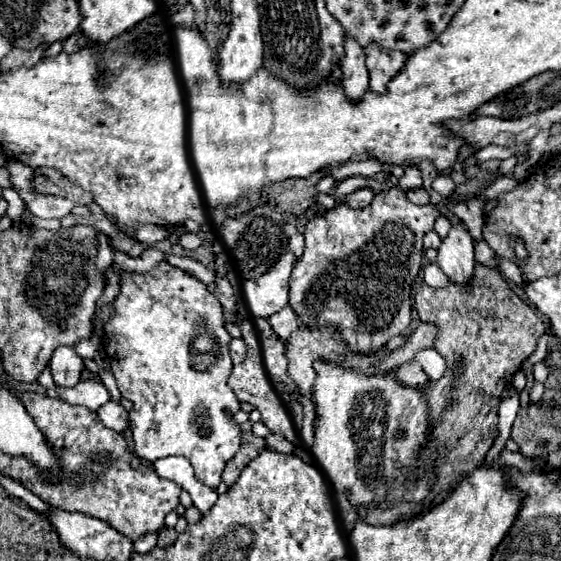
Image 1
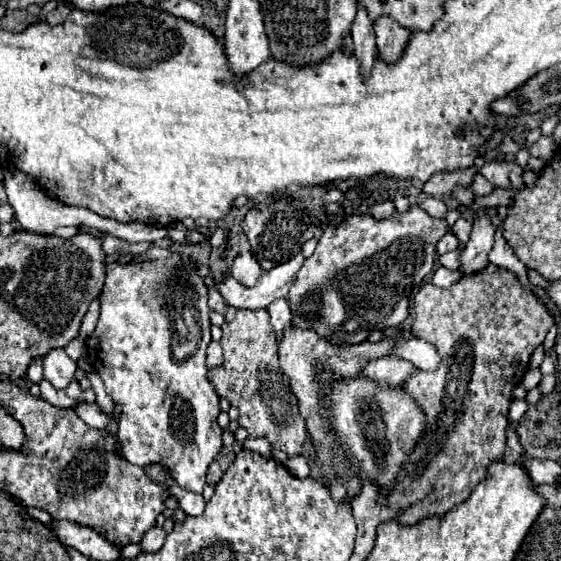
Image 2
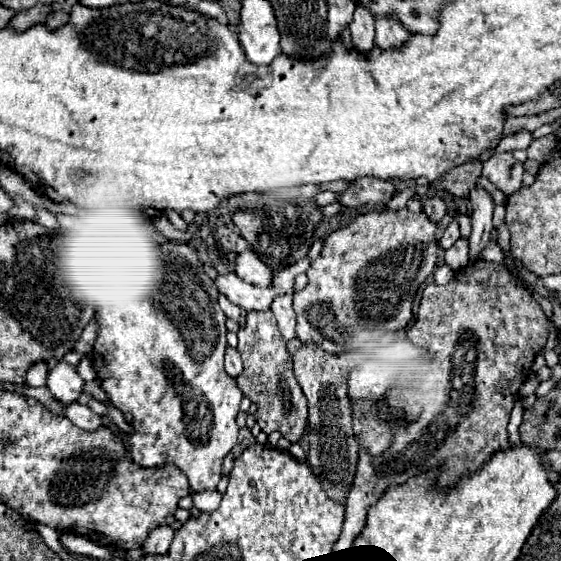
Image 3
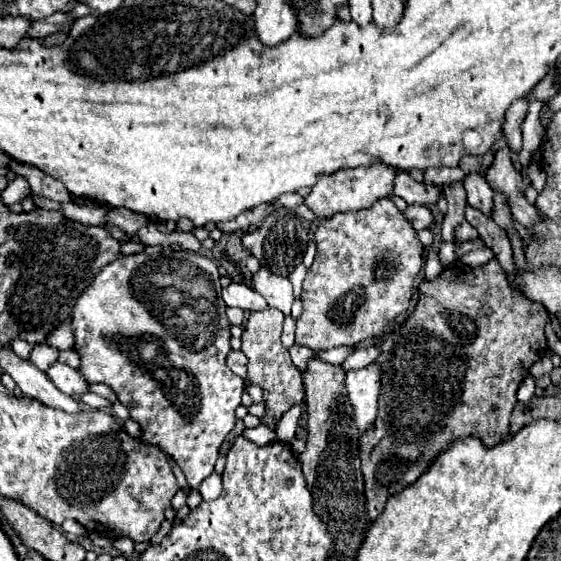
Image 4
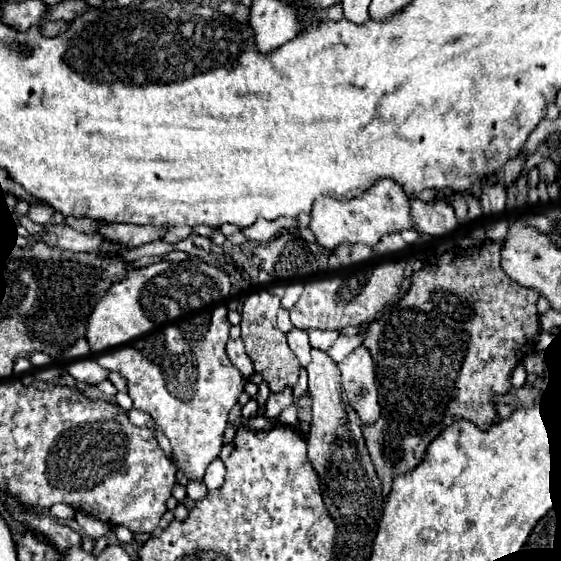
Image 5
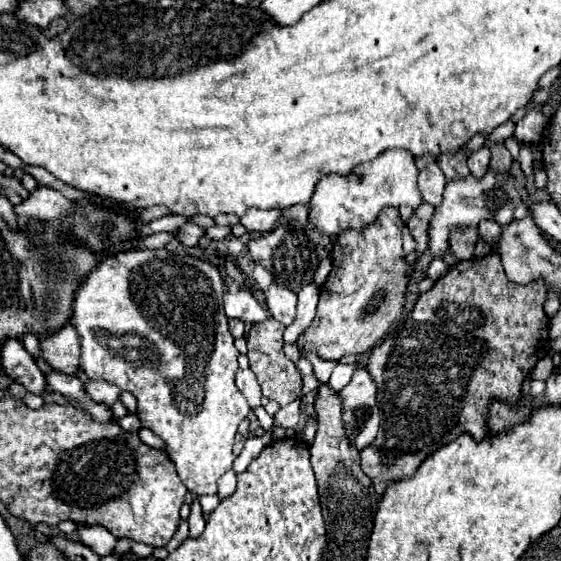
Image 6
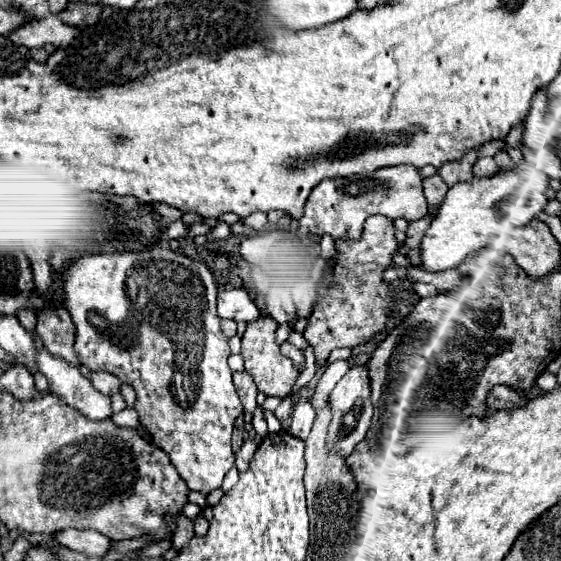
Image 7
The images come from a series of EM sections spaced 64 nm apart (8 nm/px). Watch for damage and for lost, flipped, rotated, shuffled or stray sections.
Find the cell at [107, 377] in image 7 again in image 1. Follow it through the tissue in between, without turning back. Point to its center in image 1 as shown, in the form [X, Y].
[66, 366]

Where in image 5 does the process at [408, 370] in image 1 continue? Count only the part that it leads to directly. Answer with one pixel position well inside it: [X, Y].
[358, 371]

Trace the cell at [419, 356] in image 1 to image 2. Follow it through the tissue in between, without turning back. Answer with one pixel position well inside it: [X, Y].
[426, 356]

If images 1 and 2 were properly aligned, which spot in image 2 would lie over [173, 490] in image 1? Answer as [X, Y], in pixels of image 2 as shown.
[159, 497]

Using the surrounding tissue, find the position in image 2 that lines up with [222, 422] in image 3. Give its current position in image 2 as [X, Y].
[205, 420]

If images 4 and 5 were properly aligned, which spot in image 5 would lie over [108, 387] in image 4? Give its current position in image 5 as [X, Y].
[113, 374]

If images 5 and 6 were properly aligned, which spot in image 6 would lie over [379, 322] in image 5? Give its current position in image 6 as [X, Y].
[387, 345]

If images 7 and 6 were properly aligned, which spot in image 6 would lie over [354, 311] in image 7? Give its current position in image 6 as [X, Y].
[354, 318]

